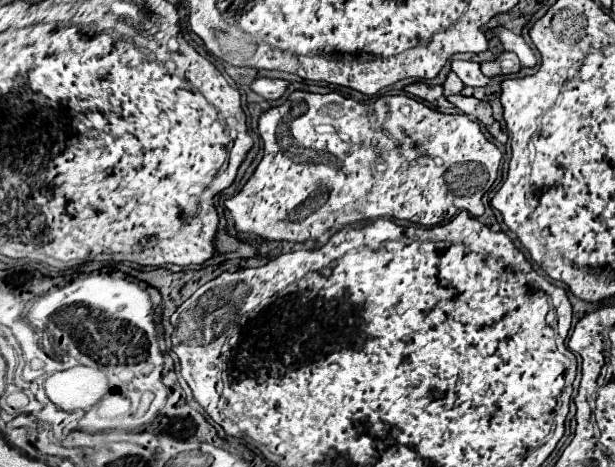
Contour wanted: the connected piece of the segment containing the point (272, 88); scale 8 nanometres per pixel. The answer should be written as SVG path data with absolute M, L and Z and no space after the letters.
M256 77L248 87L250 87L254 93L258 93L260 97L264 97L264 99L278 99L278 97L282 97L282 93L286 91L288 81Z

